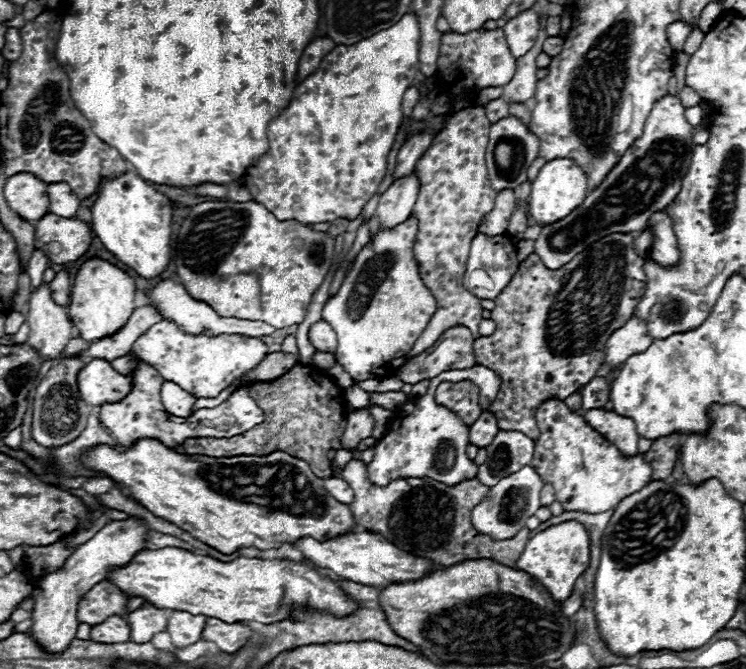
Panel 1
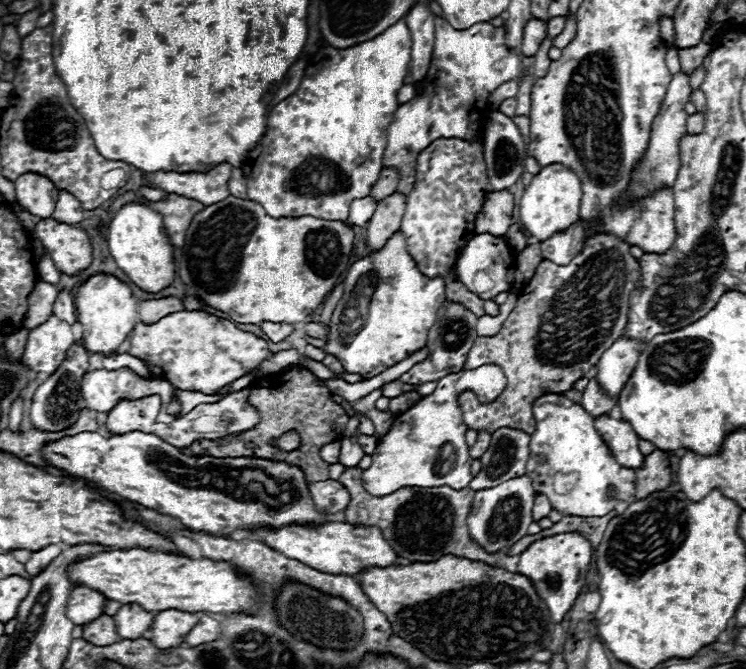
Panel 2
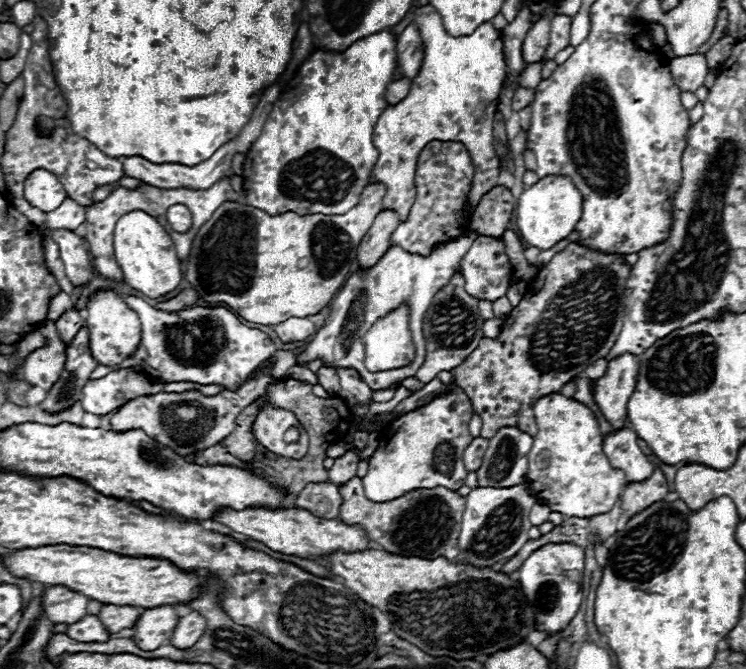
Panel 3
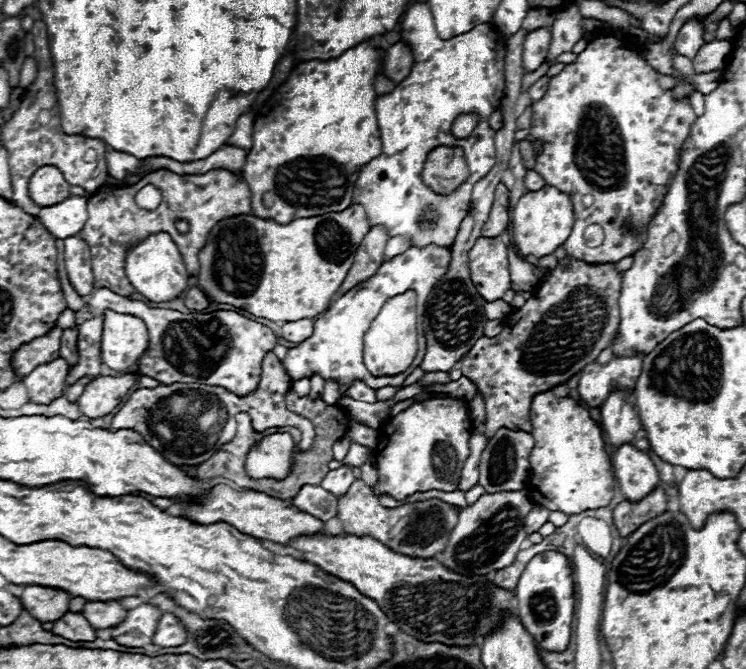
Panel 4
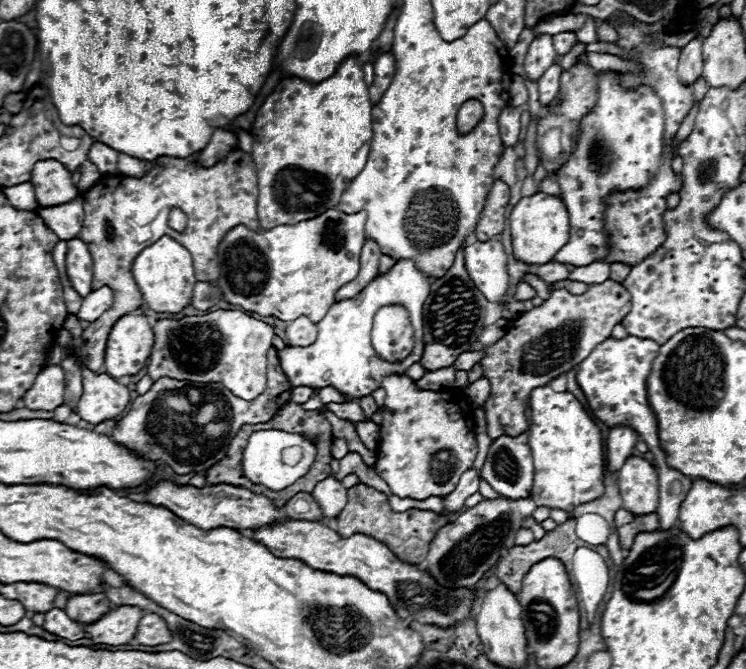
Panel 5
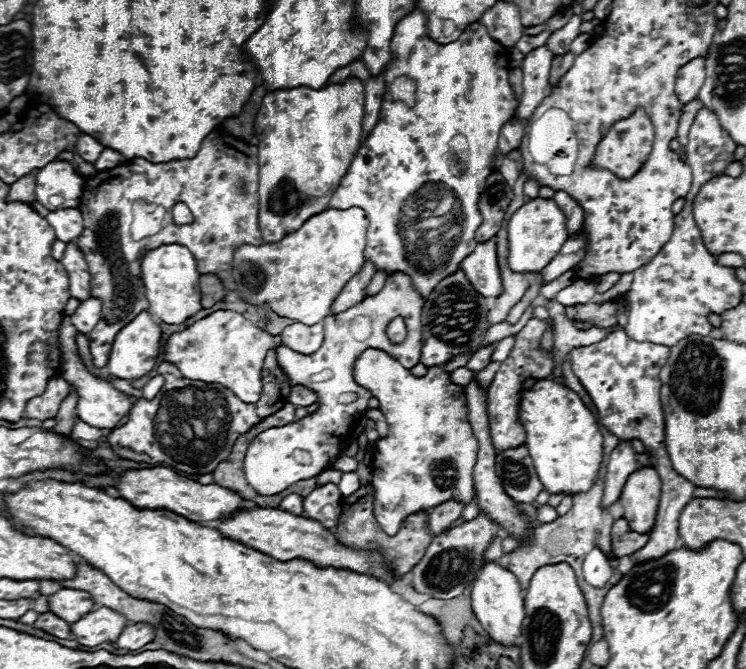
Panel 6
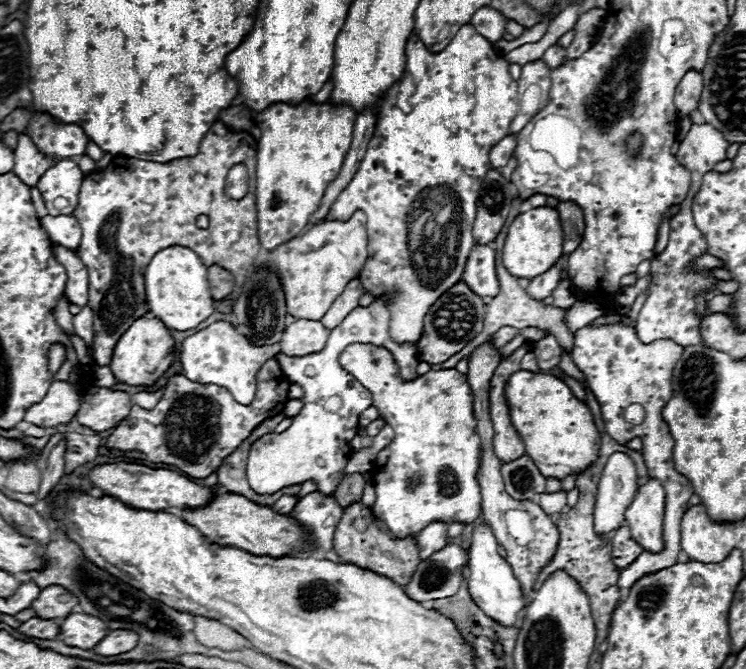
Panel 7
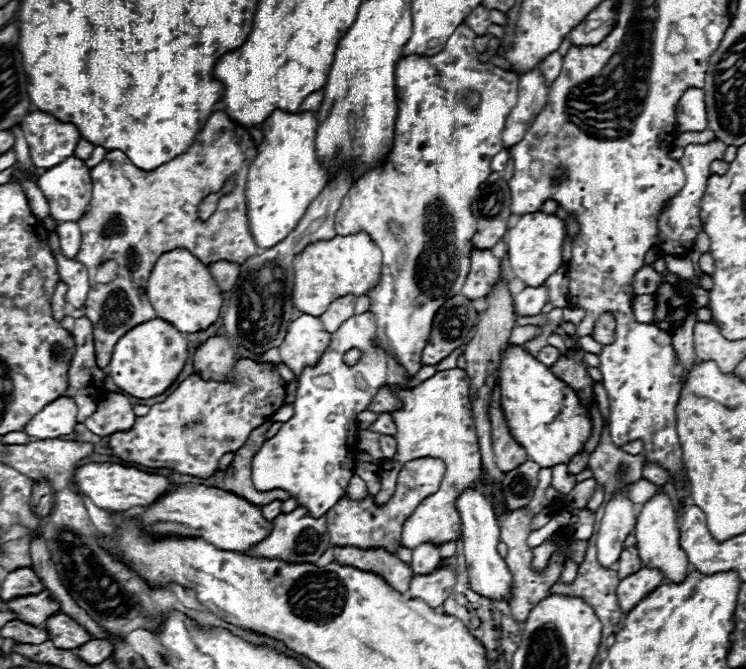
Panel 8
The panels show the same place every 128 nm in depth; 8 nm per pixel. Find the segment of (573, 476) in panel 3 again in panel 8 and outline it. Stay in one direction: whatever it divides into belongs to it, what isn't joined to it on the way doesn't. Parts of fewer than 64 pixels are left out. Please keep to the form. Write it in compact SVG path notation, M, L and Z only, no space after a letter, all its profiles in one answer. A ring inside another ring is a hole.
M508 344L502 350L498 384L510 434L526 448L532 462L536 462L540 468L552 468L556 464L568 464L574 454L584 450L584 444L592 434L588 410L564 380L554 376L548 366L538 362L522 346Z

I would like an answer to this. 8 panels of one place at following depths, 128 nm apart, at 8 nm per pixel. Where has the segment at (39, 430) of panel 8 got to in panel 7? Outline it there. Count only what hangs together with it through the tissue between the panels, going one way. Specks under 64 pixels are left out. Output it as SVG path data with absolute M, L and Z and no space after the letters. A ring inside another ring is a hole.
M54 382L42 402L28 408L24 422L40 428L60 428L66 426L78 412L80 398L76 388L68 382Z

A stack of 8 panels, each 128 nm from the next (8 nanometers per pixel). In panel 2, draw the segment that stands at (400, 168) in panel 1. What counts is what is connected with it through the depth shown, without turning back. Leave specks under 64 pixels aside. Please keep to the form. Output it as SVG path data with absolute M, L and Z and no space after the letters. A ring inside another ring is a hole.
M382 170L380 172L380 180L376 180L376 184L370 190L370 196L376 202L380 202L380 200L384 200L386 196L390 196L396 190L396 184L398 184L396 170Z

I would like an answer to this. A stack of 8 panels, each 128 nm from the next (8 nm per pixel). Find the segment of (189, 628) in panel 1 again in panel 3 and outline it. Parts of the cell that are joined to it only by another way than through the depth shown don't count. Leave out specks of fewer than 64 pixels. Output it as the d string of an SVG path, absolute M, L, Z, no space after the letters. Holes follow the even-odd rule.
M160 606L156 610L142 610L136 626L132 626L132 640L142 650L156 650L158 646L166 644L172 630L178 624L178 614L168 608Z

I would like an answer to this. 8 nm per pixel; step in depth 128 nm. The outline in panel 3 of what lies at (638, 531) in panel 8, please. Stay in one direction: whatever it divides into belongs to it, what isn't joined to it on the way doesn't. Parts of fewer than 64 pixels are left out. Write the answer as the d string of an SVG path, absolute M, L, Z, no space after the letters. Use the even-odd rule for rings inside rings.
M624 428L604 438L604 454L608 456L612 468L618 468L626 474L628 484L630 482L644 482L652 476L654 466L648 462L646 454L636 444L638 436L634 430Z

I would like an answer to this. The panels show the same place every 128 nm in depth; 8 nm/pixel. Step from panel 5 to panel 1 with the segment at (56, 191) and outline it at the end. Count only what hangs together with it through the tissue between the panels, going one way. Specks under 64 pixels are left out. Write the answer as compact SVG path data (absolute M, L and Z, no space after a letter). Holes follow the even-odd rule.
M20 172L6 180L4 198L14 212L30 222L36 222L50 212L48 184L28 172Z

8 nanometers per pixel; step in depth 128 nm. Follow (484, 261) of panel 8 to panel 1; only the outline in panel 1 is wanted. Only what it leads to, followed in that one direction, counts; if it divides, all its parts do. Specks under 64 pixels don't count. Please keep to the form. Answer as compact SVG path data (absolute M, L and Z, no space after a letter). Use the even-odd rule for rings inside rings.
M476 234L468 252L466 260L466 270L464 270L464 282L468 282L470 274L474 270L484 270L494 282L494 288L474 288L472 292L478 298L496 298L512 280L512 276L518 270L518 258L516 258L516 248L514 242L508 234L500 236L486 236L486 234Z

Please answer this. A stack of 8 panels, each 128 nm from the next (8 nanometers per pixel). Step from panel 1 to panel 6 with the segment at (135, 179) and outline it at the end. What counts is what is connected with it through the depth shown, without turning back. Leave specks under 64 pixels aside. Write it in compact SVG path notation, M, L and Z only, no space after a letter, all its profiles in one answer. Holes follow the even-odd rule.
M164 244L152 252L148 252L142 262L142 282L146 290L146 300L150 304L150 316L164 324L182 324L192 318L198 310L202 310L200 298L200 272L196 258L190 254L186 246L180 244Z

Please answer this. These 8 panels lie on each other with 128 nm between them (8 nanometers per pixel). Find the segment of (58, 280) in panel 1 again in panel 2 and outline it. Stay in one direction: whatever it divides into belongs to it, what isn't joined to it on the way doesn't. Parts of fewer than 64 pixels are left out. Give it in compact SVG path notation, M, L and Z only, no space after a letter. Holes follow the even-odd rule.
M64 290L58 292L58 298L54 302L54 314L60 320L68 322L70 326L76 324L76 306L74 306L74 298L68 292L64 292Z

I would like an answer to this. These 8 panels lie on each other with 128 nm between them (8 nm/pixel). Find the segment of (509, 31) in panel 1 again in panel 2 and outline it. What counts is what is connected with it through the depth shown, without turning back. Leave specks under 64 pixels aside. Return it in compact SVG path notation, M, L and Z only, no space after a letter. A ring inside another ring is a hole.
M532 18L526 28L524 28L524 38L522 38L522 54L524 56L534 56L542 44L542 40L546 38L546 30L548 30L548 22L542 22L538 18Z

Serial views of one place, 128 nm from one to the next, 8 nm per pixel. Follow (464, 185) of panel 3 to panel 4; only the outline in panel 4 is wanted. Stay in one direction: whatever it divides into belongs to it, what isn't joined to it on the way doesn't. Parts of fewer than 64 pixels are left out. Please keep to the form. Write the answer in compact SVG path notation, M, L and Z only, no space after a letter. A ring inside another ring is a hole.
M438 146L428 154L422 180L438 194L450 194L468 178L464 152L460 148ZM400 236L390 238L390 240L388 240L388 246L386 246L386 250L384 250L384 258L390 260L390 258L402 254L402 252L408 250L408 248L410 248L410 242L408 242L406 238L400 238Z

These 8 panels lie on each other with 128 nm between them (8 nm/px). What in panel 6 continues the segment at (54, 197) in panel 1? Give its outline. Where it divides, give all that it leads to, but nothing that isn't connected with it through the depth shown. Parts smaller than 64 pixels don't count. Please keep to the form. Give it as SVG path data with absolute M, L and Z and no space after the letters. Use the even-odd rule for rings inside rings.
M64 208L64 210L50 212L46 220L54 228L56 240L62 240L66 244L82 234L82 214L78 208Z

